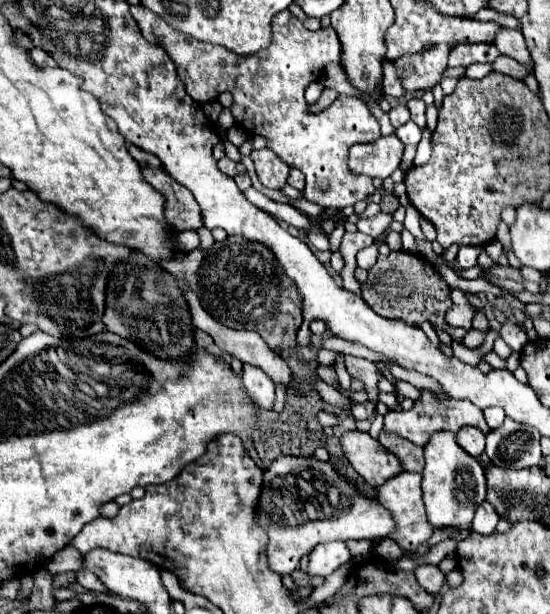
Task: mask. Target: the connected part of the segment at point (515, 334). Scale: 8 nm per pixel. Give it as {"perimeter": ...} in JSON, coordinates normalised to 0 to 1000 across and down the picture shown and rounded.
{"perimeter":[[[925,518],[909,536],[911,550],[929,565],[933,572],[947,573],[962,557],[958,544]]]}

